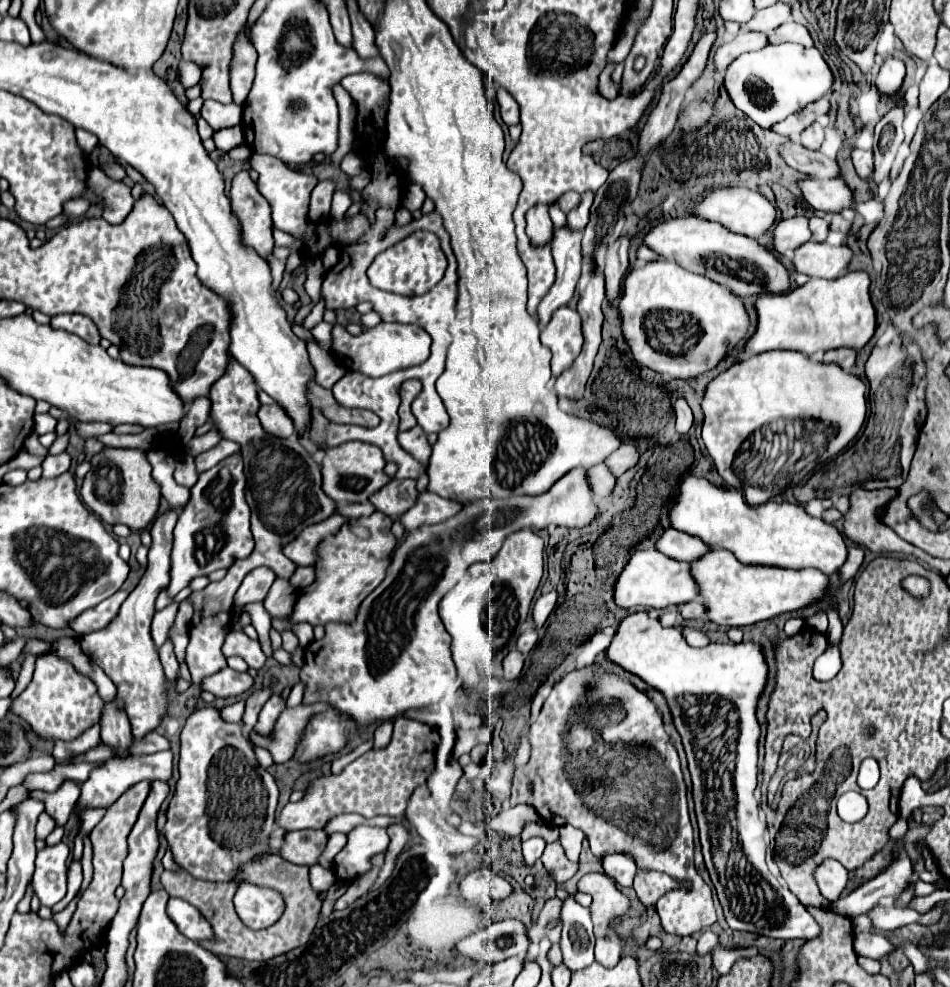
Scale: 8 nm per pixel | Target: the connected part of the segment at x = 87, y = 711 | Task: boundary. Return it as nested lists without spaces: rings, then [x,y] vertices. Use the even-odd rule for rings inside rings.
[[[49,652],[37,656],[33,678],[17,698],[11,698],[9,712],[23,718],[41,740],[55,744],[57,740],[71,742],[93,724],[99,724],[103,706],[105,704],[97,694],[95,682],[89,676],[77,672],[69,660]]]

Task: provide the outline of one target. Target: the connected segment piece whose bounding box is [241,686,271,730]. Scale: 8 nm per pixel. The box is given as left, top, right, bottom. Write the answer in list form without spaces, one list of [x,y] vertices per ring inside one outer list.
[[[267,686],[267,688],[261,688],[261,690],[253,692],[253,694],[247,698],[247,702],[245,702],[245,714],[243,714],[243,720],[241,720],[241,726],[243,726],[245,730],[253,730],[253,726],[255,726],[257,720],[259,720],[259,712],[261,712],[261,708],[263,708],[263,704],[267,702],[269,696],[271,696],[271,688]]]

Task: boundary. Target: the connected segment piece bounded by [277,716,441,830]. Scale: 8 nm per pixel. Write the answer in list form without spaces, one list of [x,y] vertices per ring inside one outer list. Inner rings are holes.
[[[395,718],[395,730],[393,730],[393,738],[385,748],[373,748],[369,752],[365,752],[363,756],[359,756],[355,762],[347,764],[341,774],[329,774],[329,776],[321,776],[311,780],[311,784],[305,790],[305,796],[299,802],[289,802],[281,816],[279,816],[279,826],[285,830],[303,830],[303,828],[325,828],[325,824],[341,814],[361,814],[363,818],[375,818],[381,814],[387,816],[403,816],[409,804],[411,794],[415,792],[415,788],[423,786],[435,772],[435,762],[437,762],[437,754],[435,750],[441,744],[441,734],[437,728],[431,728],[429,724],[421,724],[417,720],[409,720],[409,718]]]

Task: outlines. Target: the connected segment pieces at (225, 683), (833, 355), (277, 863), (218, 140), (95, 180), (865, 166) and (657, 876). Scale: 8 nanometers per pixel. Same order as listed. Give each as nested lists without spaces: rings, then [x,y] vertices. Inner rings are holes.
[[[223,668],[217,674],[203,678],[201,688],[215,694],[217,698],[231,698],[231,696],[239,696],[239,694],[251,690],[253,678],[247,672],[239,674],[239,672],[233,672],[229,668]]]
[[[835,348],[825,352],[823,362],[837,362],[843,370],[851,370],[855,366],[857,356],[859,356],[859,350],[855,348]]]
[[[269,854],[269,858],[251,862],[249,866],[243,866],[241,876],[243,876],[243,880],[259,882],[259,886],[269,886],[283,894],[285,912],[271,928],[251,930],[239,920],[235,906],[233,906],[233,896],[237,890],[235,882],[225,882],[225,884],[223,882],[207,882],[207,880],[197,880],[187,872],[173,874],[173,872],[165,870],[161,874],[161,884],[171,896],[183,898],[183,900],[191,902],[193,906],[197,906],[199,912],[209,920],[217,940],[201,942],[201,946],[205,946],[207,950],[211,950],[217,956],[223,954],[223,956],[233,956],[233,958],[243,958],[243,960],[269,960],[269,958],[289,952],[289,950],[295,950],[299,946],[305,946],[305,942],[309,940],[309,934],[313,932],[313,926],[317,924],[317,914],[323,904],[319,892],[315,892],[311,888],[309,866],[297,866],[293,862],[283,860],[279,854]]]
[[[231,126],[231,128],[221,128],[213,134],[213,140],[215,140],[215,145],[219,150],[225,150],[229,152],[231,148],[235,148],[237,144],[241,144],[245,138],[243,134],[243,128],[241,126]]]
[[[91,166],[89,186],[93,186],[93,190],[97,190],[97,194],[101,194],[101,198],[105,198],[103,218],[109,224],[121,224],[135,206],[135,200],[131,196],[129,186],[125,186],[123,182],[111,180],[97,166]]]
[[[855,148],[853,150],[853,164],[855,164],[855,170],[861,178],[869,180],[871,174],[873,174],[873,150],[861,150],[861,148]]]
[[[637,870],[637,896],[645,906],[655,906],[661,896],[677,888],[691,888],[689,882],[671,878],[665,872],[655,870]]]

